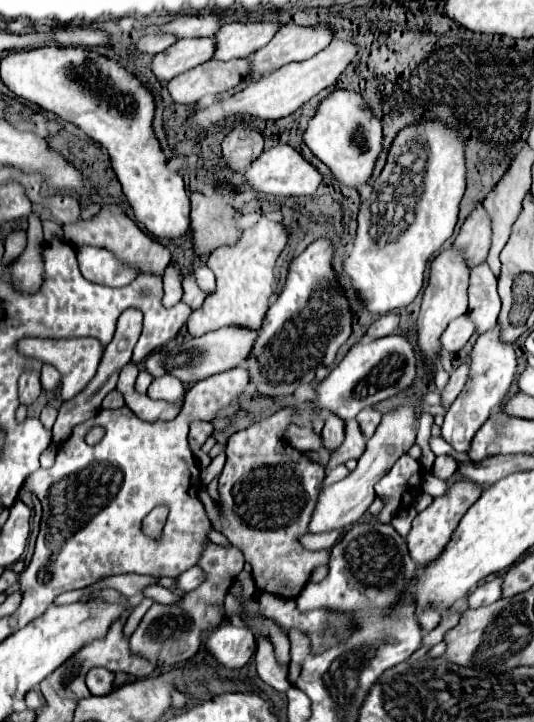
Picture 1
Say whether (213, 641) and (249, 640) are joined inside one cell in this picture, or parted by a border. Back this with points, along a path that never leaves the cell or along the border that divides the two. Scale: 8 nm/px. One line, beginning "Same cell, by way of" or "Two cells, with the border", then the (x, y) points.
Same cell, by way of (248, 635)

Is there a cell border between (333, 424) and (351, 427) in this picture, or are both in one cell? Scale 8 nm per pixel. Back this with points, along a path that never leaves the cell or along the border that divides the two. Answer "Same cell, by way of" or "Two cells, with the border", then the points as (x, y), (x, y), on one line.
Two cells, with the border (328, 456), (330, 454), (333, 454), (340, 447), (340, 444), (344, 441), (344, 420)

